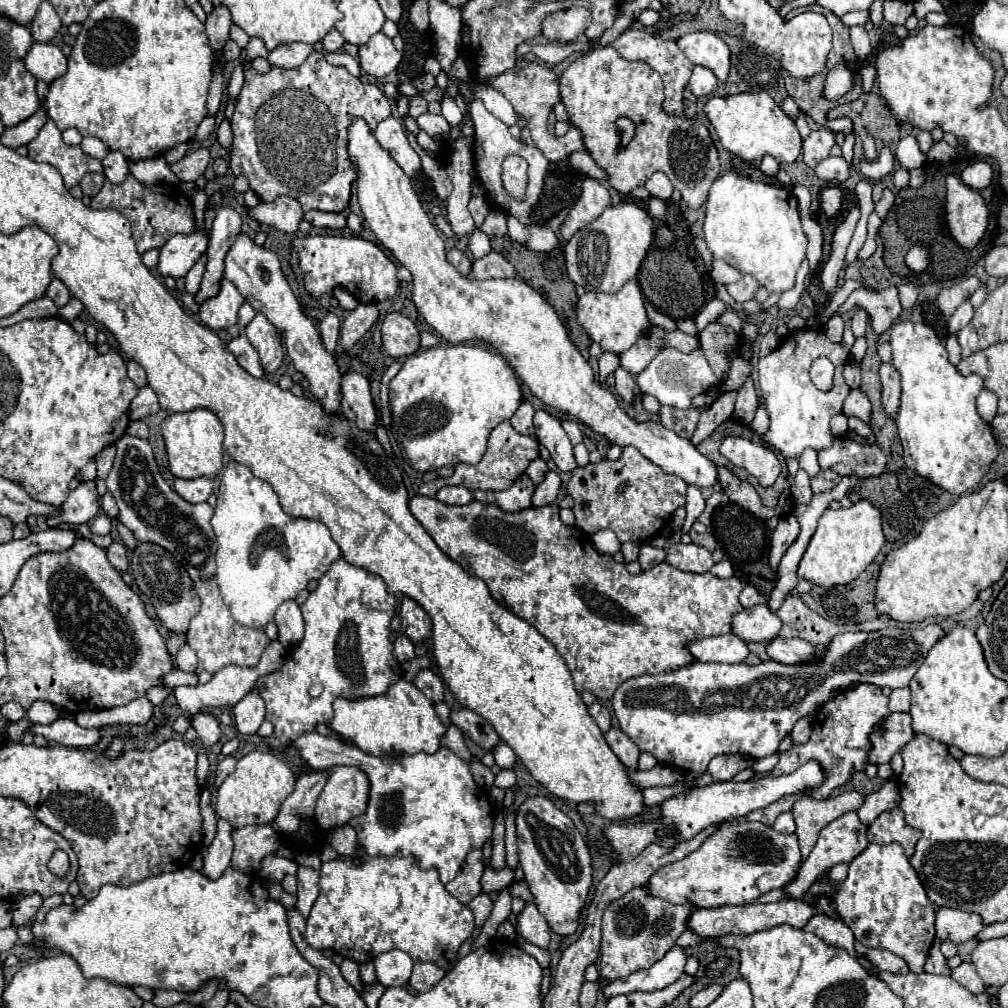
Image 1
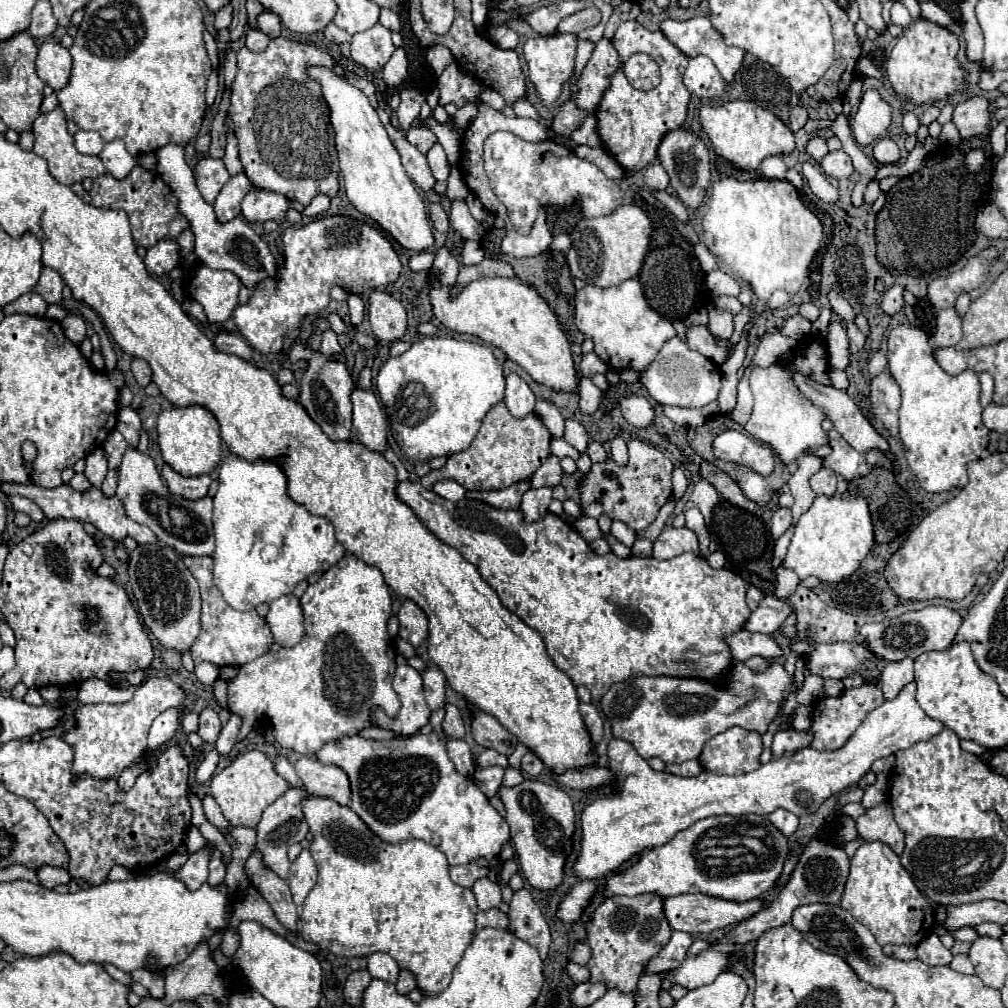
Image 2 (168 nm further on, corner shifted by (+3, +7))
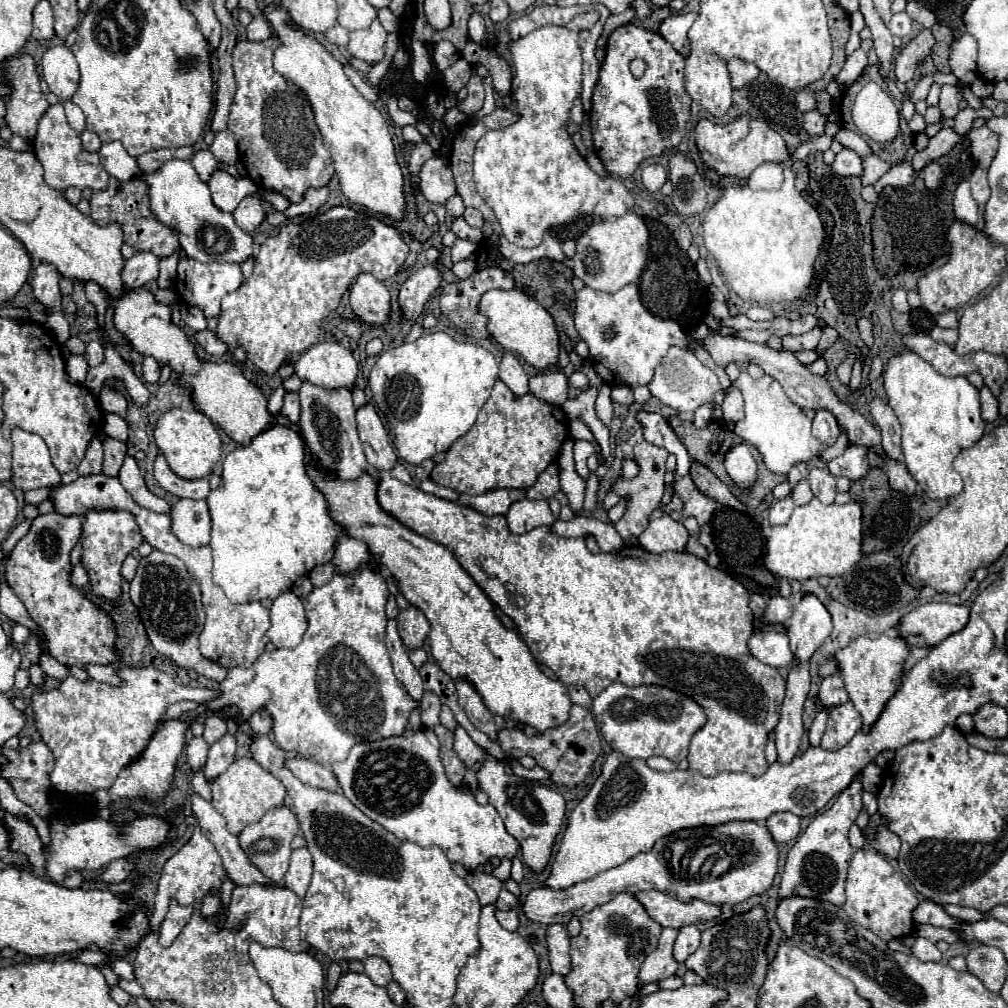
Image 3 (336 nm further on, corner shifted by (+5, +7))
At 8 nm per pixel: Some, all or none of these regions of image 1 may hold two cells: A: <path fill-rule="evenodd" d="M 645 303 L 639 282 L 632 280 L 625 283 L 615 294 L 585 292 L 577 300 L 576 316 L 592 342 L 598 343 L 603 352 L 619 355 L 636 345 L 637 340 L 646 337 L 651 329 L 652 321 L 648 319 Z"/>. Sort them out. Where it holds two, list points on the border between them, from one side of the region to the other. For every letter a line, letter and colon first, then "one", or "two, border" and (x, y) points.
A: one

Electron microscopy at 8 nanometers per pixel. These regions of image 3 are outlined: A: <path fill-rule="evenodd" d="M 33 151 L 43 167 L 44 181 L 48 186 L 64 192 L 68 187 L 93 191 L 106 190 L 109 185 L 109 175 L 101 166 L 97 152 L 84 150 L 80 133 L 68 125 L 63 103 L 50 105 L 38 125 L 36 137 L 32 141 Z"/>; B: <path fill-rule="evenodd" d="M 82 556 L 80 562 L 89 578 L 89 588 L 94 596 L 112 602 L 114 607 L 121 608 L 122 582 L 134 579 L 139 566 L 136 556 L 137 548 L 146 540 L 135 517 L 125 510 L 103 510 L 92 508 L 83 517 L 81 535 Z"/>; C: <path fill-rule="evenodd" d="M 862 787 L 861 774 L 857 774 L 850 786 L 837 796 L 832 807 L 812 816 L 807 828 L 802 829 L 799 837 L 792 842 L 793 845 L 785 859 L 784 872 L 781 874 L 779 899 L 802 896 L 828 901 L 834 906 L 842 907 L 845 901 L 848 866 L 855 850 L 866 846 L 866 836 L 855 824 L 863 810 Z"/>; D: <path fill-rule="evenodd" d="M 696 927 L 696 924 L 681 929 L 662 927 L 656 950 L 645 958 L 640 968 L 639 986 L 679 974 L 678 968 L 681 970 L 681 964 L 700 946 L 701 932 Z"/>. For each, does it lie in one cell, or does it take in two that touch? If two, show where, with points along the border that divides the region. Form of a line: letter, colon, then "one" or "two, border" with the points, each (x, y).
A: one
B: two, border (134, 554), (130, 554), (121, 564), (120, 573), (123, 580)
C: two, border (854, 823), (849, 828), (848, 840), (855, 849)
D: two, border (680, 929), (676, 934), (672, 947), (673, 957), (680, 964)

